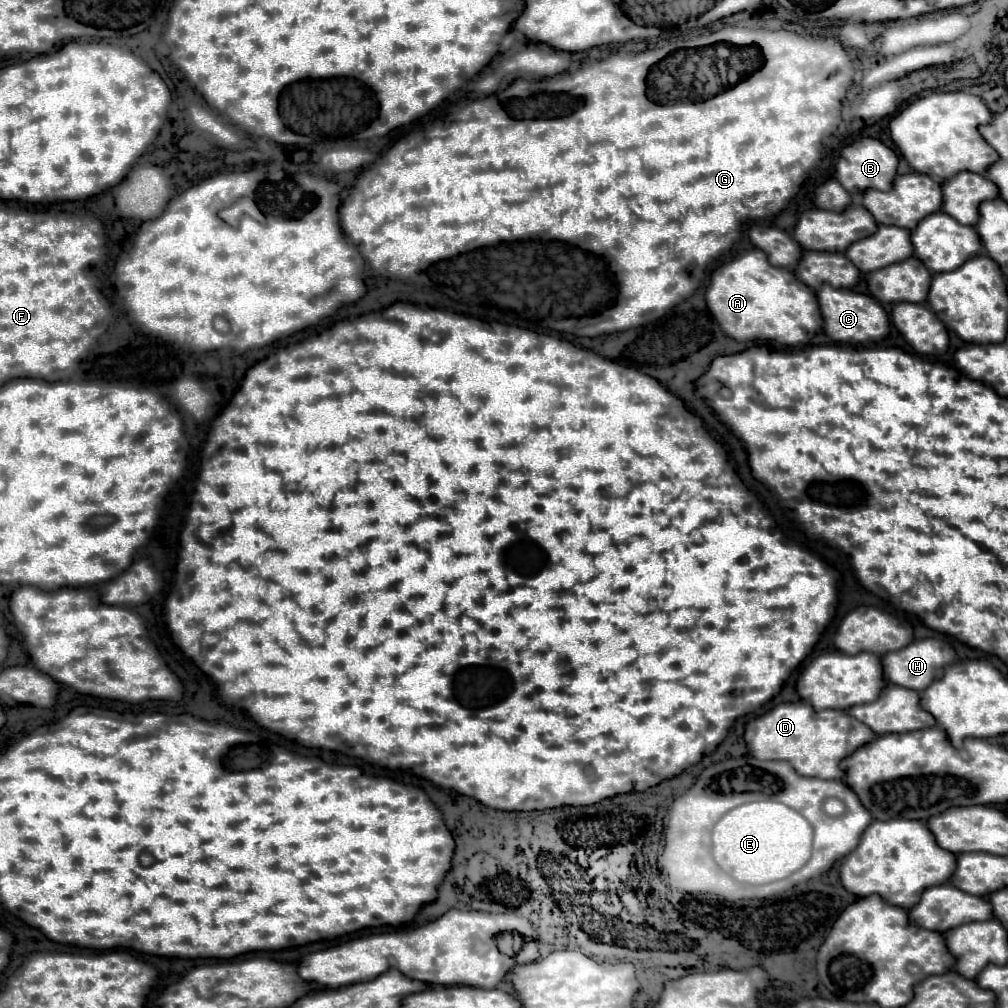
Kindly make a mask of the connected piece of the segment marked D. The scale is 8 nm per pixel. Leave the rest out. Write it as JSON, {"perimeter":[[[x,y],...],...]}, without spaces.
{"perimeter":[[[803,701],[781,703],[745,727],[749,755],[755,759],[787,761],[799,775],[819,779],[843,779],[839,763],[851,755],[855,747],[863,747],[863,743],[871,743],[875,737],[877,735],[865,723],[859,723],[853,715],[847,715],[847,711],[815,711]]]}

